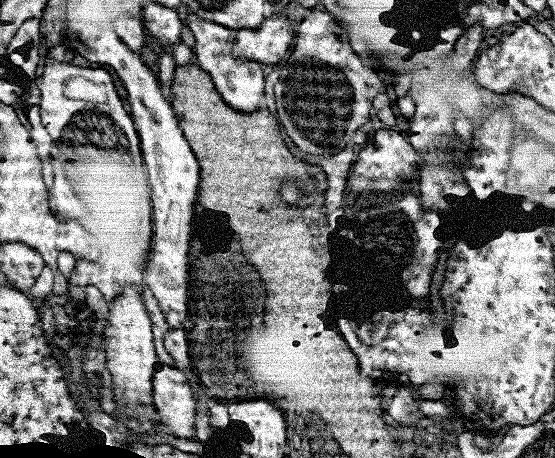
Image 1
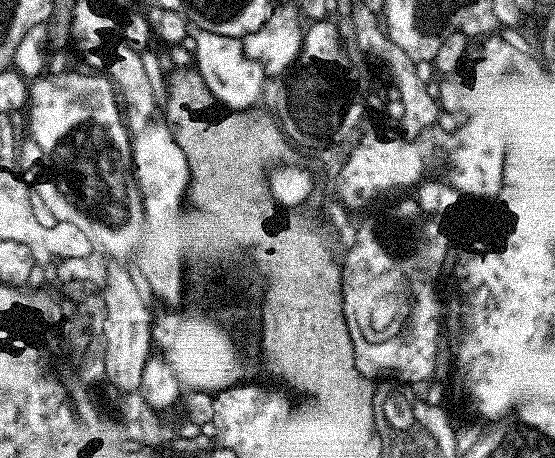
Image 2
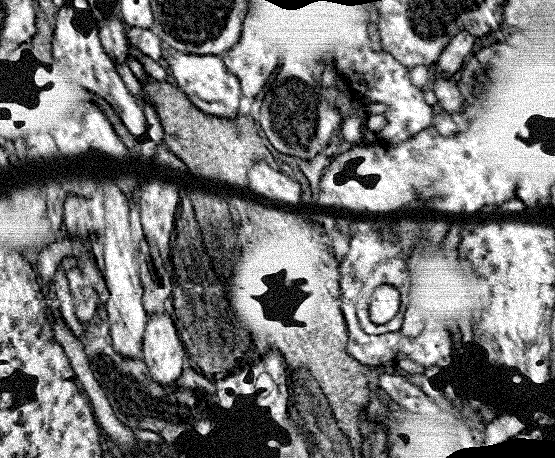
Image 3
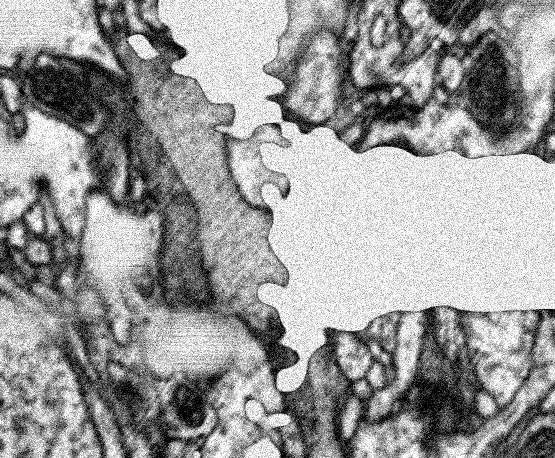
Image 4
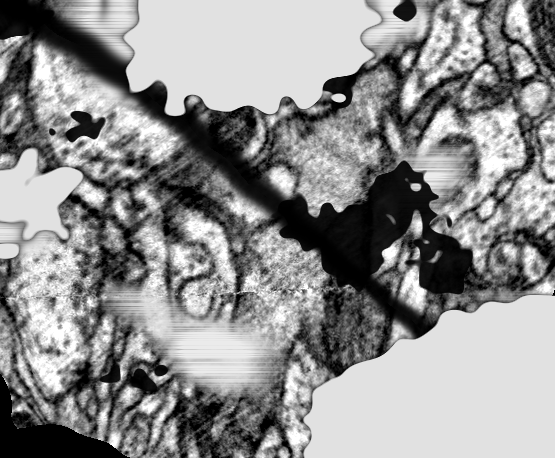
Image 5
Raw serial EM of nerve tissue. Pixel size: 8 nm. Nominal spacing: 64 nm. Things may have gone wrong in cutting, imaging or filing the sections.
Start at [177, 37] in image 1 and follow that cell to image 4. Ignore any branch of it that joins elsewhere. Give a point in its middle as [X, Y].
[152, 12]

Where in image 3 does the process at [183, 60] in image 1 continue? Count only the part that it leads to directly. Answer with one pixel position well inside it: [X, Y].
[154, 69]

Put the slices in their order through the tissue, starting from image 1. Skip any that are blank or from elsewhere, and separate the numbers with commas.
1, 2, 3, 5, 4

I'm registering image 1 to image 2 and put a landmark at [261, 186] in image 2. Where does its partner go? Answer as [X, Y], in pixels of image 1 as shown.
[259, 188]

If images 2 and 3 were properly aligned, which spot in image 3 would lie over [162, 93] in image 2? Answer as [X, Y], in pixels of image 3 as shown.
[156, 114]

